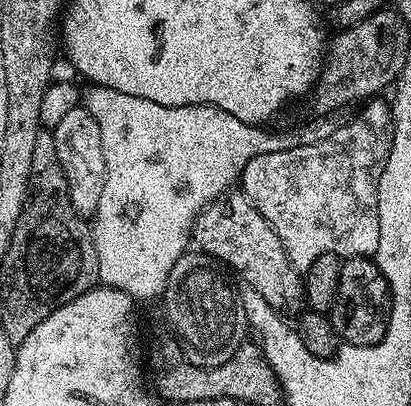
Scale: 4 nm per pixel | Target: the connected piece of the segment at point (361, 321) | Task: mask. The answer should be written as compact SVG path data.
M346 258L341 261L338 292L330 311L333 328L341 343L350 346L373 346L386 336L388 317L392 307L386 276L372 258Z

